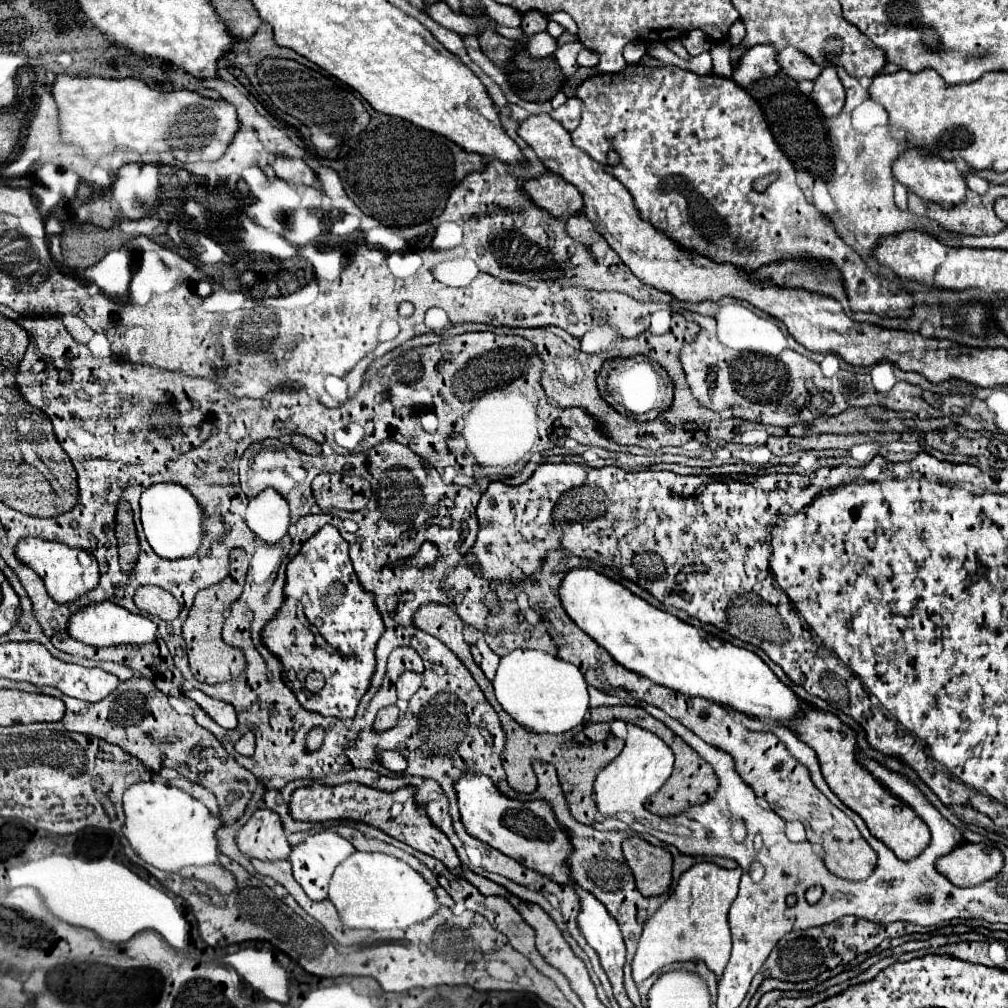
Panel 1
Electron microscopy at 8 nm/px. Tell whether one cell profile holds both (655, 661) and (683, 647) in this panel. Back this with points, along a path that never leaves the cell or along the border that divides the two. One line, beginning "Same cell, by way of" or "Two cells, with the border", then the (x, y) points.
Same cell, by way of (660, 655)

